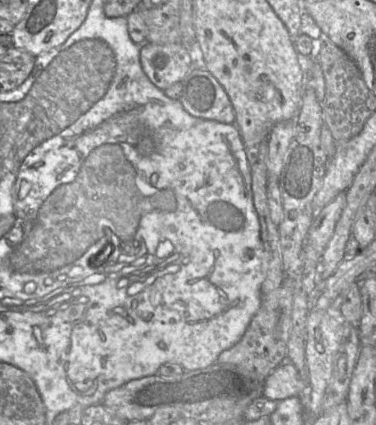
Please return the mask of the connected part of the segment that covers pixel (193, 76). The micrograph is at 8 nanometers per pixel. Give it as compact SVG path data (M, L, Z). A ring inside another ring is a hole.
M194 67L182 81L180 102L193 116L234 123L235 111L223 86L206 69Z

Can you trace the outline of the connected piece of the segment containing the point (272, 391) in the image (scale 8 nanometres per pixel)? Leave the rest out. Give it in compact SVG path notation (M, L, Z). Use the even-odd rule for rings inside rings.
M283 362L265 378L263 397L275 401L296 397L306 386L294 365Z

